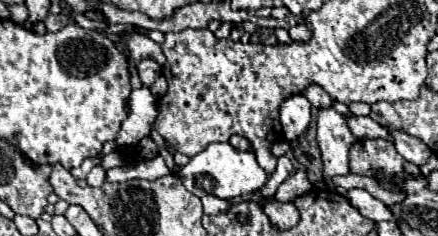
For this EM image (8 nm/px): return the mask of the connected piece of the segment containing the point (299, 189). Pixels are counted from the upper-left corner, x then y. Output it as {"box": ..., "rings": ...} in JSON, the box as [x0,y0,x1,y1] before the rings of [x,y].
{"box":[275,170,313,202],"rings":[[[299,170],[297,174],[289,176],[289,178],[277,188],[275,198],[277,198],[279,202],[291,202],[291,200],[295,200],[295,198],[307,194],[309,190],[313,190],[313,186],[311,186],[311,182],[307,180],[305,170]]]}

